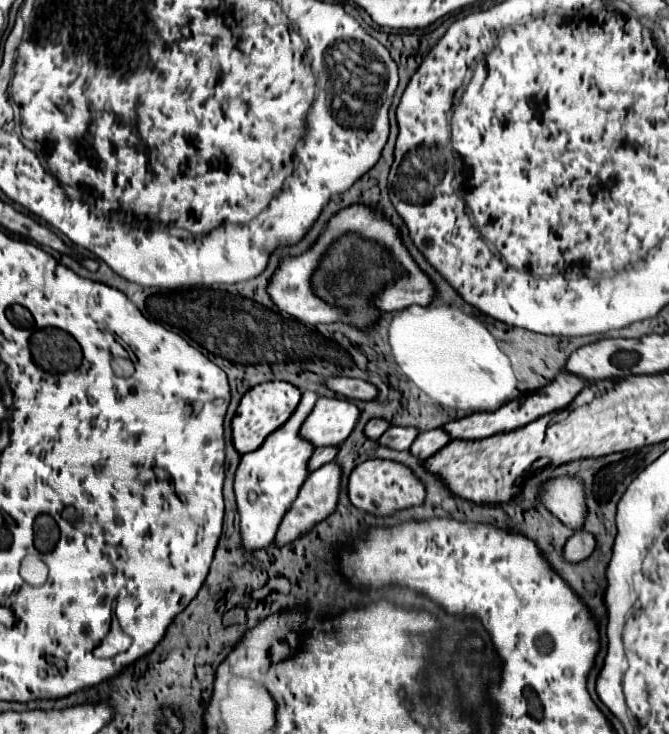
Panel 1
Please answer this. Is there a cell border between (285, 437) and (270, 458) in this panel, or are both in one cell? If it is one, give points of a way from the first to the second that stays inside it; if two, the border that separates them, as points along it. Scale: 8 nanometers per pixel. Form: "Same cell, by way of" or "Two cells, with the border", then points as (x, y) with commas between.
Same cell, by way of (277, 453)

